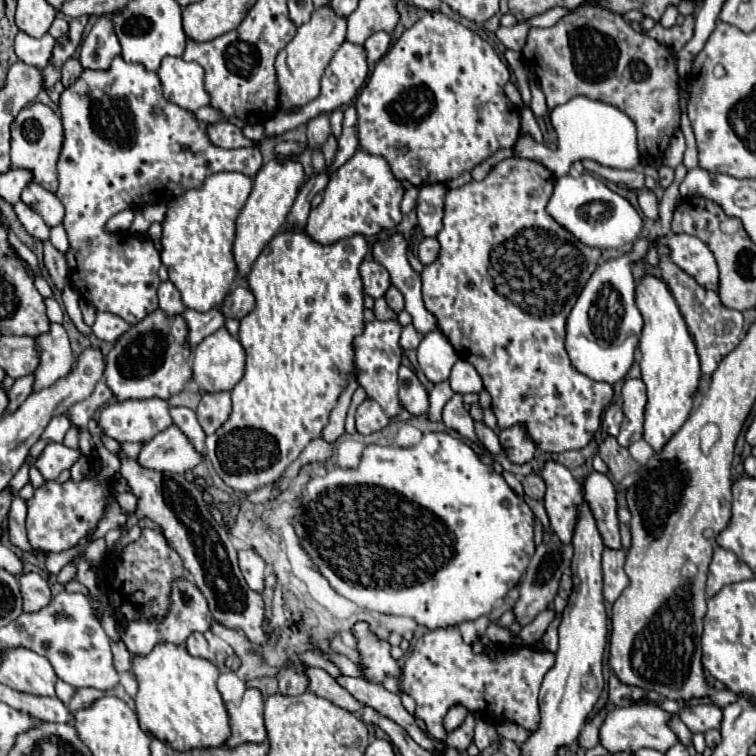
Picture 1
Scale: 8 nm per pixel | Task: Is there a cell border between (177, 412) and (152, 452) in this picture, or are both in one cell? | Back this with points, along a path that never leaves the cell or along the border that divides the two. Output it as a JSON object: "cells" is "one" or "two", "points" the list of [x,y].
{"cells":"two","points":[[173,423],[188,435],[188,438],[194,443],[198,452],[204,453]]}

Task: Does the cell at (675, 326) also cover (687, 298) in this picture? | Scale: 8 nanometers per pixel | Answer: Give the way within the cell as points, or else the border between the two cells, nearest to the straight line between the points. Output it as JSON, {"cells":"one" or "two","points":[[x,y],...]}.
{"cells":"two","points":[[657,274],[668,285],[686,321],[688,332],[694,341],[696,352],[698,353],[701,375]]}

